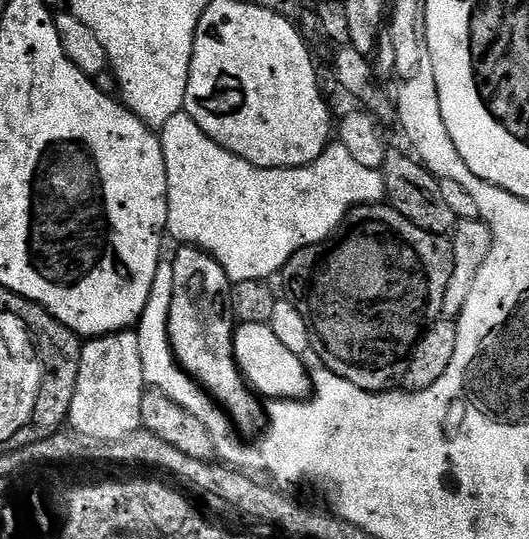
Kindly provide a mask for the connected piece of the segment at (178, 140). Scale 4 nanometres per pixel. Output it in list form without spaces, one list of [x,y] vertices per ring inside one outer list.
[[[190,115],[171,117],[159,129],[163,161],[167,165],[169,190],[168,238],[190,247],[200,247],[212,255],[233,282],[272,280],[292,255],[329,238],[354,207],[380,203],[386,198],[385,176],[378,169],[359,165],[355,157],[339,141],[330,142],[315,161],[302,167],[256,167],[220,147]]]

